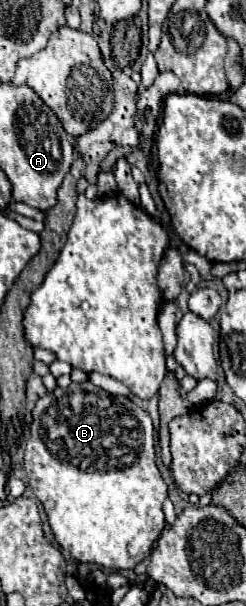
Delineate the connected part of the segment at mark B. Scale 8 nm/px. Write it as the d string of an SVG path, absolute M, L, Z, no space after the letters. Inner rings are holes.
M89 381L85 383L71 383L67 389L55 389L53 393L47 393L45 397L41 397L33 409L33 423L31 423L31 437L27 441L27 447L25 447L25 471L27 471L27 477L29 477L29 487L35 491L37 499L41 501L45 513L47 513L47 519L49 519L49 525L51 525L51 531L55 535L55 541L71 553L73 559L81 561L81 563L95 563L95 565L101 565L105 569L115 569L115 571L121 571L121 569L133 569L137 563L141 563L147 553L151 551L153 543L157 541L159 533L163 531L165 527L165 515L163 515L163 501L167 499L167 485L157 469L157 463L155 463L155 443L153 443L153 421L149 417L147 411L143 411L139 405L135 405L129 397L123 397L123 395L111 395L95 385L91 385Z

